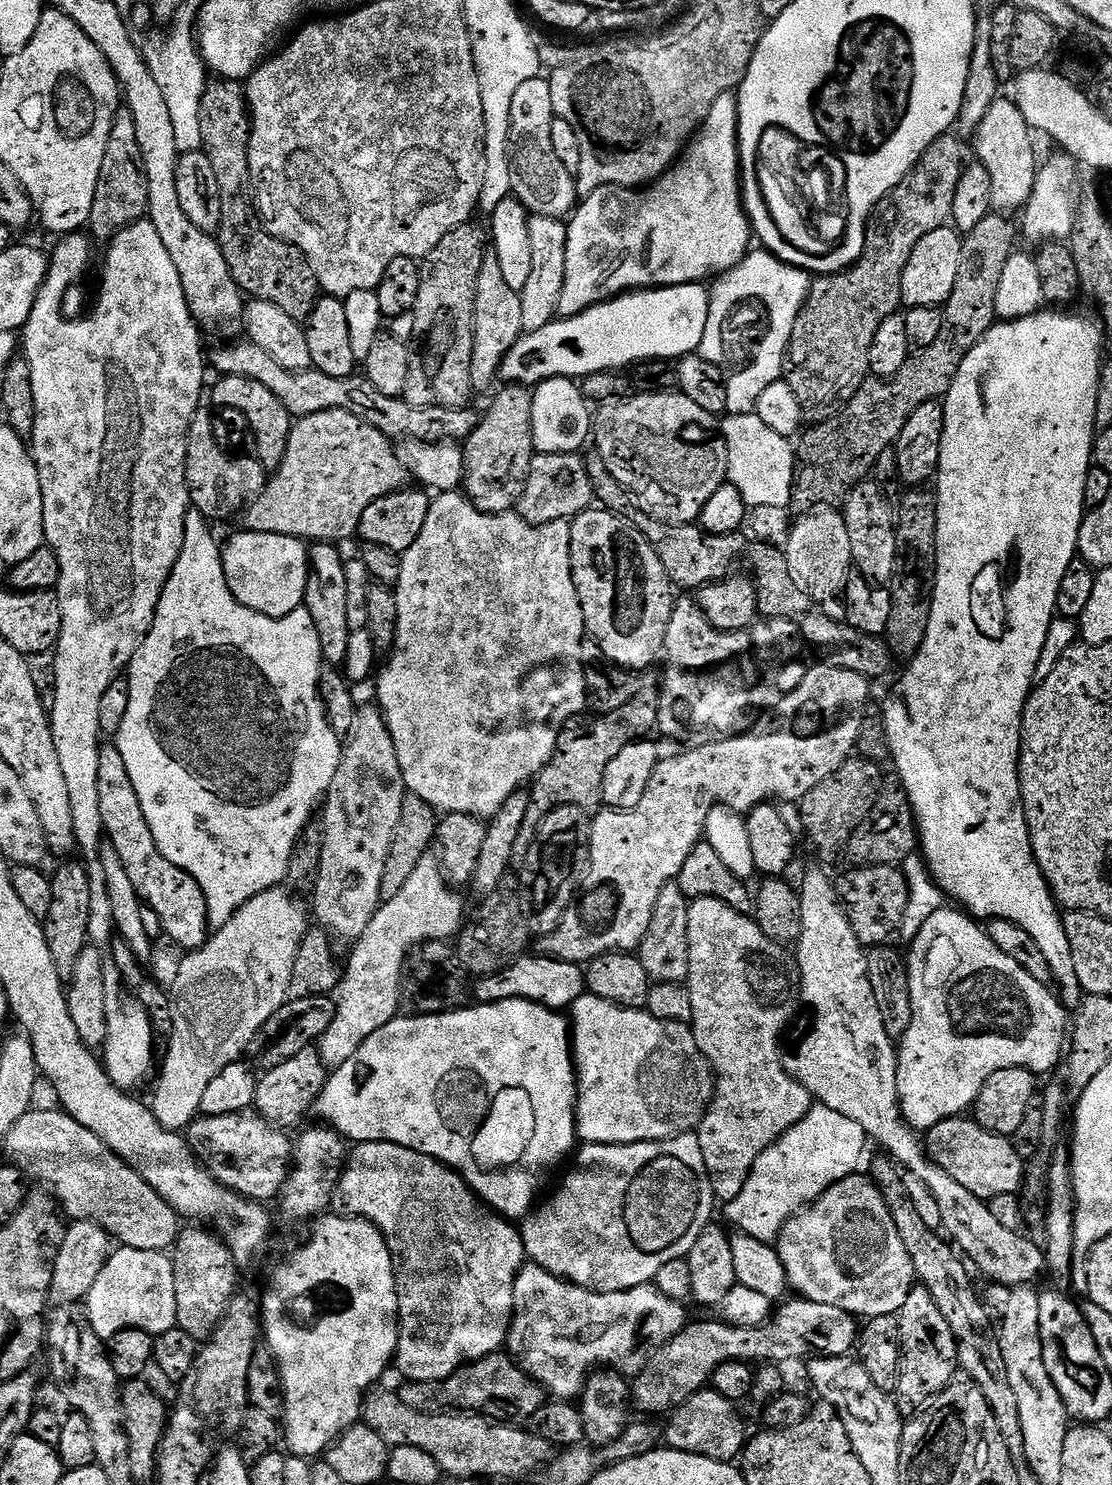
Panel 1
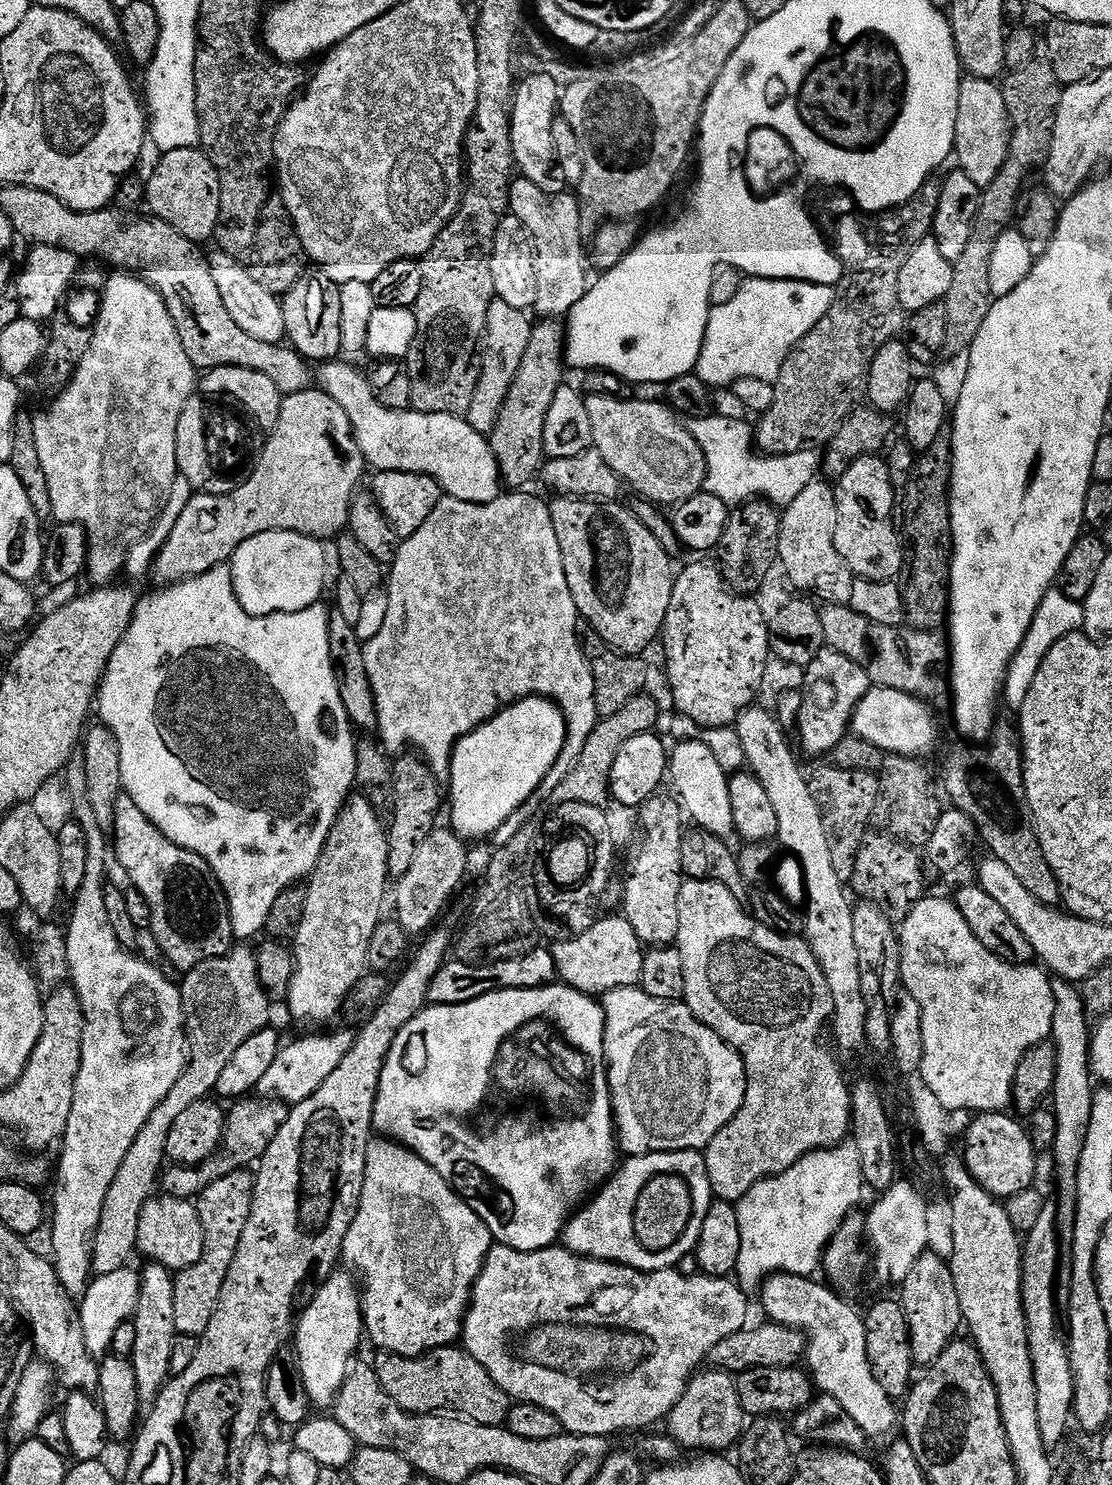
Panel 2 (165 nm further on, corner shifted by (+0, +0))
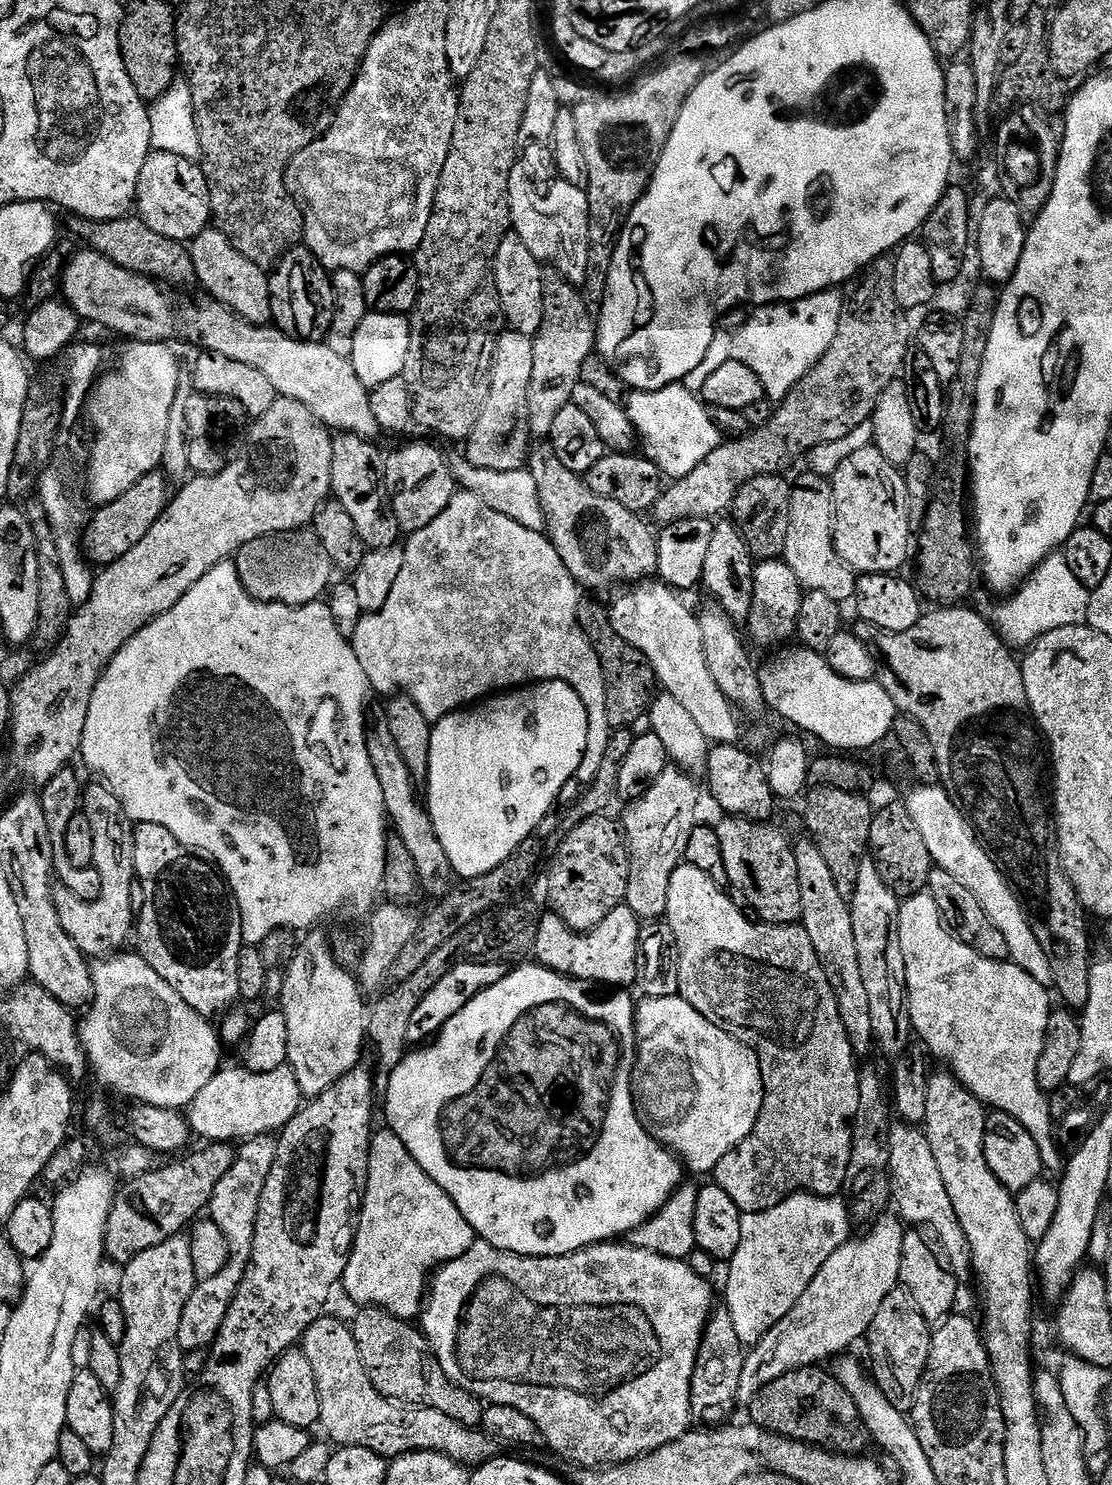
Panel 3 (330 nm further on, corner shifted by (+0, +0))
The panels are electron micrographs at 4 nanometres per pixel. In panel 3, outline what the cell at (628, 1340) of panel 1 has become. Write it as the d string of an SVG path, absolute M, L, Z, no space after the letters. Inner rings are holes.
M477 1242L470 1246L470 1250L466 1250L466 1254L462 1254L462 1258L435 1269L430 1280L430 1295L422 1312L422 1331L446 1378L482 1402L514 1406L514 1410L522 1410L522 1414L526 1414L526 1418L538 1426L541 1441L545 1445L548 1443L562 1459L576 1464L572 1466L600 1468L625 1464L650 1454L682 1438L693 1427L692 1379L704 1327L714 1311L710 1285L707 1279L698 1277L690 1270L687 1259L675 1260L645 1248L636 1248L630 1242L592 1244L589 1248L565 1256L516 1256L512 1252L503 1252L489 1244Z

